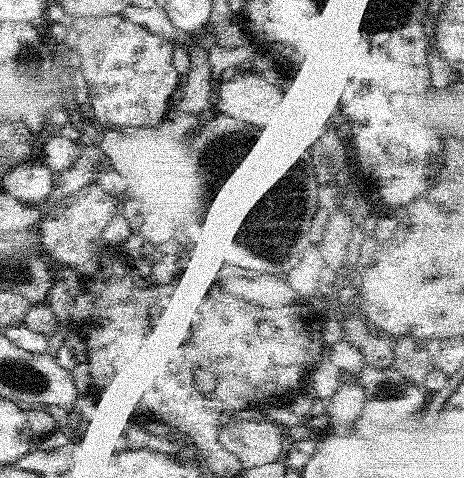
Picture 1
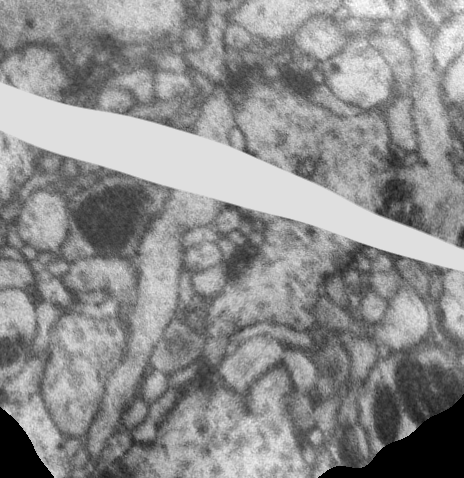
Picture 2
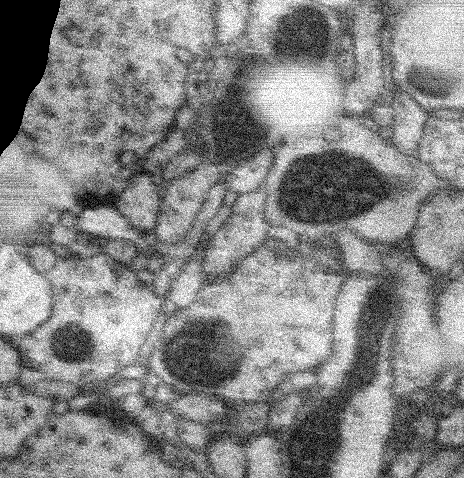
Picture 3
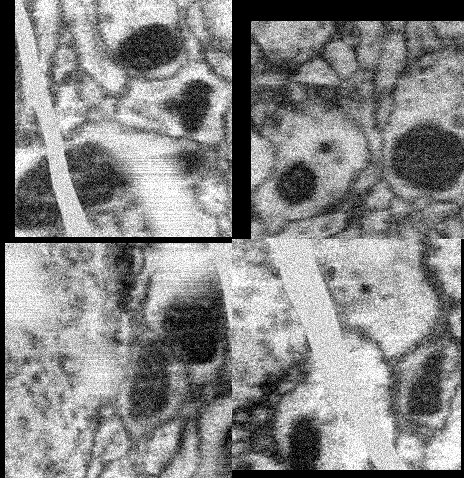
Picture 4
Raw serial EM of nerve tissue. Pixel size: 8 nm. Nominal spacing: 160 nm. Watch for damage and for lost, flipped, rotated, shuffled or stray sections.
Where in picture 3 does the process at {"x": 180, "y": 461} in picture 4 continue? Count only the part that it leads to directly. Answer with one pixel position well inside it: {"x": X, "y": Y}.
{"x": 247, "y": 228}

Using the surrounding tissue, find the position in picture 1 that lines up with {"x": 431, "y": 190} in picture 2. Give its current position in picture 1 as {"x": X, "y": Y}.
{"x": 70, "y": 415}

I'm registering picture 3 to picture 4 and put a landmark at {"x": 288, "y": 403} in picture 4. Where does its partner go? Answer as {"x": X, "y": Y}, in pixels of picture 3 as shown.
{"x": 302, "y": 398}

